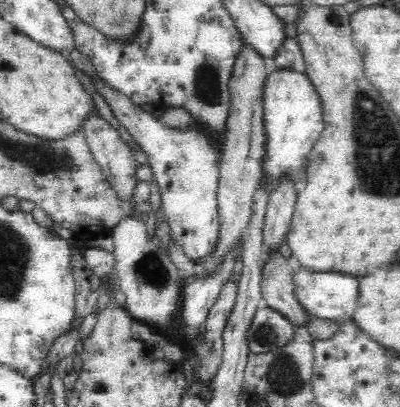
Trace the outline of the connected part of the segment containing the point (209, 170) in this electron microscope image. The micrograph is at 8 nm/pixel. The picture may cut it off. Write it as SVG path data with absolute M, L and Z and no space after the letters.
M99 75L89 77L93 92L101 96L112 109L115 117L129 131L137 144L148 154L148 164L155 174L162 199L163 212L168 219L172 239L183 253L200 268L201 263L210 259L218 249L221 222L218 218L216 196L218 163L220 152L217 143L208 139L205 133L190 125L188 130L180 131L164 126L159 118L153 117L135 105L131 98L109 85Z

